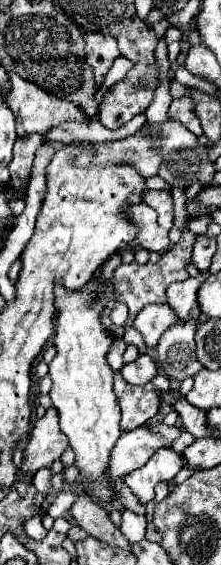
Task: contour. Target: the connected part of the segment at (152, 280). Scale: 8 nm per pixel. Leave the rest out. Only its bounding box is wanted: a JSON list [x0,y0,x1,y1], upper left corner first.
[101,230,195,338]

